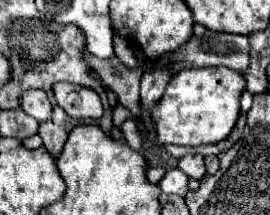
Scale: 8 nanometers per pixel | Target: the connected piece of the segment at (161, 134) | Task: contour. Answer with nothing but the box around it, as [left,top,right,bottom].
[150,69,246,147]

